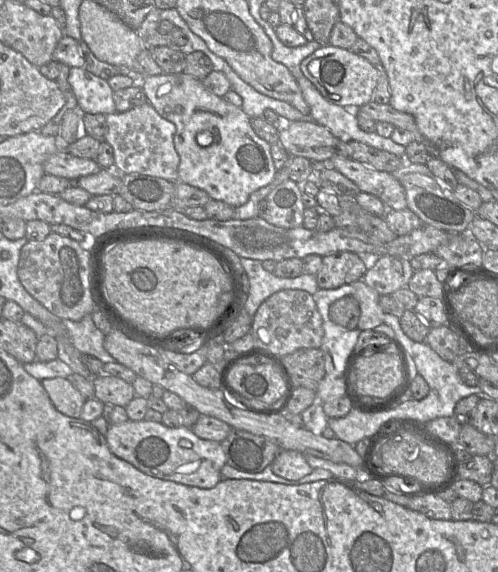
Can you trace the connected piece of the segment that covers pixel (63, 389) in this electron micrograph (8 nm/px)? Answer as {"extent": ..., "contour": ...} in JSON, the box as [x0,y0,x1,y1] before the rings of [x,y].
{"extent":[41,377,86,418],"contour":[[[55,377],[41,380],[54,407],[62,414],[79,418],[86,399],[68,378]]]}

